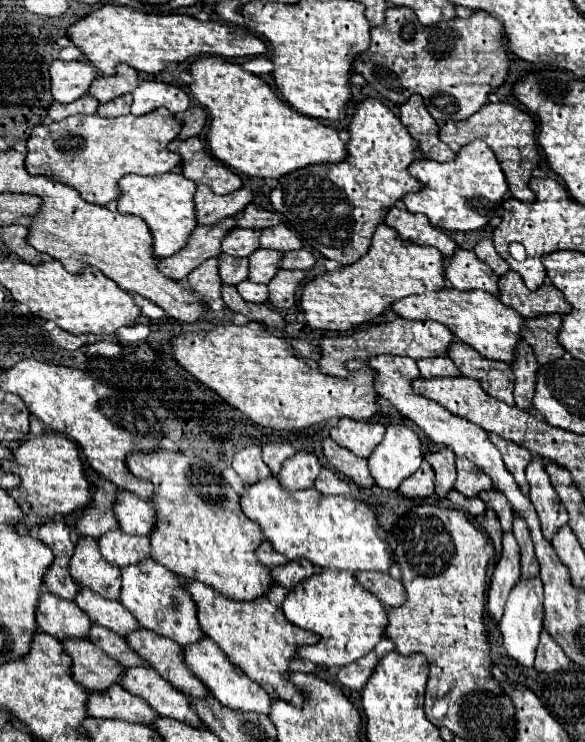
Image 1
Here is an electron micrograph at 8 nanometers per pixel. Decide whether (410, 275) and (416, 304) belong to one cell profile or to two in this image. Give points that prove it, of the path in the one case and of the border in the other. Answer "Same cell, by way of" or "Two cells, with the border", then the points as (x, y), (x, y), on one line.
Two cells, with the border (391, 310), (391, 305), (396, 300), (414, 294), (426, 293), (429, 291), (438, 291), (439, 289), (445, 288), (446, 286)

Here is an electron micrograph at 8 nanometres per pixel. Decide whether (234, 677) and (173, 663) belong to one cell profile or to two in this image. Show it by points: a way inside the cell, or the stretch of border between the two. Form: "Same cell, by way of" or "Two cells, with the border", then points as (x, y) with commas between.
Two cells, with the border (182, 646), (182, 656), (185, 665), (195, 674), (195, 677), (197, 677), (199, 681), (202, 681), (205, 684), (205, 687), (208, 689), (209, 693)

